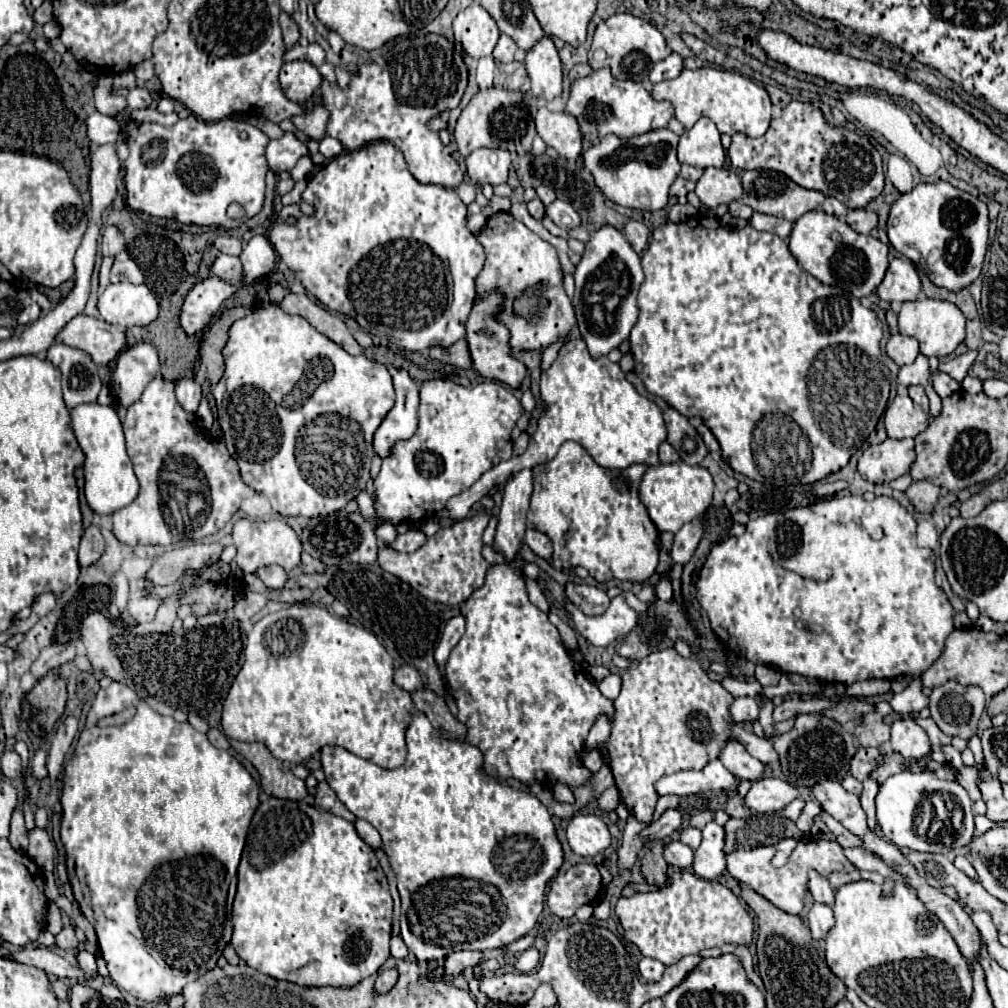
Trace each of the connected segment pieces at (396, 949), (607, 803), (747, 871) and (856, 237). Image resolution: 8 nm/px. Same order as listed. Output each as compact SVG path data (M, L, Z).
M391 936L391 956L393 958L405 958L407 956L407 946L401 940L401 936Z
M615 786L607 788L607 790L597 798L597 802L599 802L599 808L601 808L601 810L607 810L607 812L615 810L617 804L619 804L619 792L617 792L617 788L615 788Z
M813 838L799 840L797 848L791 854L791 860L779 868L775 868L771 864L773 856L775 856L773 846L735 850L726 855L727 870L737 882L753 888L763 898L767 898L771 904L775 904L777 908L781 908L789 914L799 914L803 910L803 896L807 890L807 872L809 870L817 870L825 878L833 870L841 870L841 872L853 870L853 864L843 856L843 848L837 842L827 842L827 840L813 840Z
M823 210L807 212L795 222L789 250L797 258L799 266L819 282L839 286L855 298L875 292L887 270L887 246L879 238L857 234L843 218L833 218Z

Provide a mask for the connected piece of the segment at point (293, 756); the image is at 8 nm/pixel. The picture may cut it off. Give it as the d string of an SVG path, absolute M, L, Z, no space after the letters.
M293 604L263 616L247 636L245 664L223 702L221 724L229 738L261 742L283 760L301 764L325 744L341 746L359 758L383 768L399 768L405 762L405 728L413 710L409 692L393 684L393 658L365 628L349 624L323 606Z

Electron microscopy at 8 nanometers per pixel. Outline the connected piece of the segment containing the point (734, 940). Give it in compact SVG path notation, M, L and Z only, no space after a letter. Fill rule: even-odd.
M687 870L671 874L671 886L667 888L619 898L615 912L627 938L639 946L641 954L665 966L679 962L687 954L699 954L701 950L723 944L749 946L753 938L751 916L745 912L739 898L723 884L697 878Z

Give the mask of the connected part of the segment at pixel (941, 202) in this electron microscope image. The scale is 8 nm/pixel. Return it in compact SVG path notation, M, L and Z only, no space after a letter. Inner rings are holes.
M921 182L893 202L887 218L887 236L891 246L921 268L935 286L959 292L981 274L989 240L987 204L953 188L949 182Z

